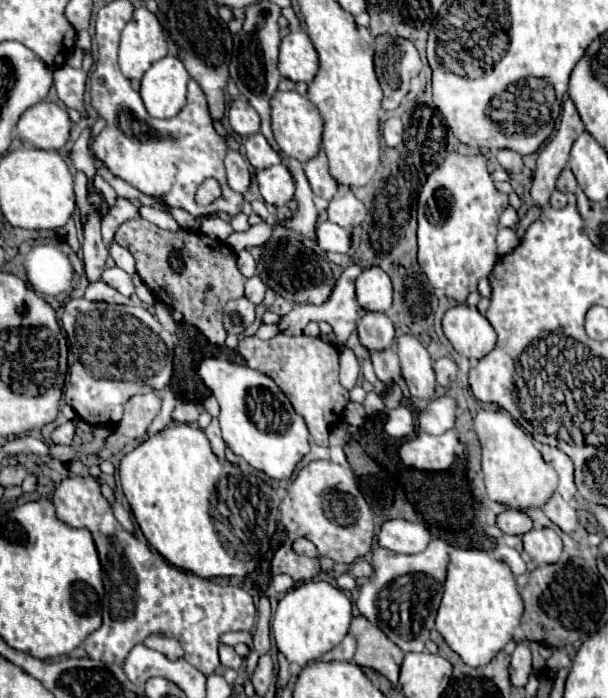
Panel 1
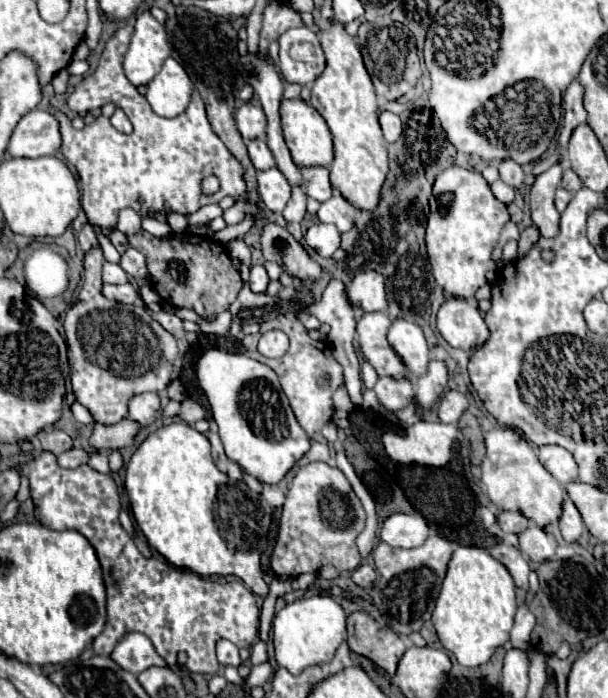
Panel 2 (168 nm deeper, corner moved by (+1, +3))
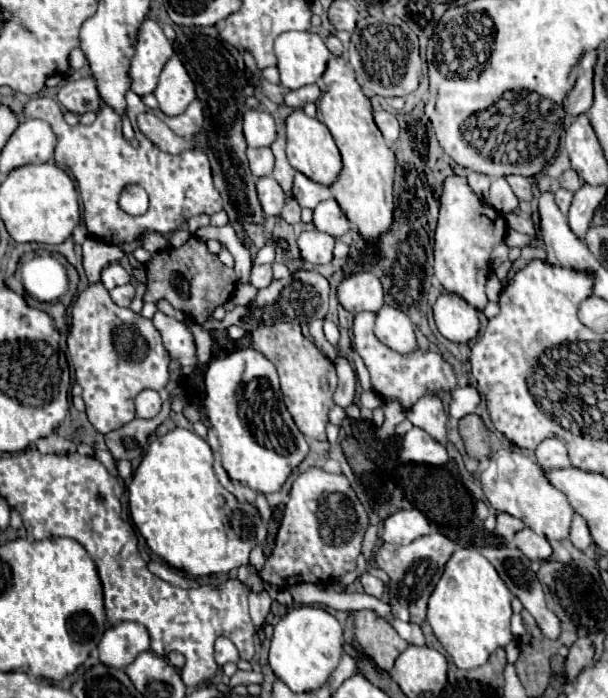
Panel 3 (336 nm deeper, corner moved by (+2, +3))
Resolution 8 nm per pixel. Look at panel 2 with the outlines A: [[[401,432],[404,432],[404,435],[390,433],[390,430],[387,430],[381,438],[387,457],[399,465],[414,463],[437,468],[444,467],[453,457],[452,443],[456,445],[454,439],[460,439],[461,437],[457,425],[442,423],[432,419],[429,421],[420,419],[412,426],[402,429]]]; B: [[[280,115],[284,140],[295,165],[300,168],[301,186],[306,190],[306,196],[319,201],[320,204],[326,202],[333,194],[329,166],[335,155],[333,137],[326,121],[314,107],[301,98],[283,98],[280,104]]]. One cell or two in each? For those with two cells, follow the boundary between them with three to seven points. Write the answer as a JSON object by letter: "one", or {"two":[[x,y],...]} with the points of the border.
{"A":"one","B":{"two":[[300,168],[304,166],[326,166],[328,168]]}}

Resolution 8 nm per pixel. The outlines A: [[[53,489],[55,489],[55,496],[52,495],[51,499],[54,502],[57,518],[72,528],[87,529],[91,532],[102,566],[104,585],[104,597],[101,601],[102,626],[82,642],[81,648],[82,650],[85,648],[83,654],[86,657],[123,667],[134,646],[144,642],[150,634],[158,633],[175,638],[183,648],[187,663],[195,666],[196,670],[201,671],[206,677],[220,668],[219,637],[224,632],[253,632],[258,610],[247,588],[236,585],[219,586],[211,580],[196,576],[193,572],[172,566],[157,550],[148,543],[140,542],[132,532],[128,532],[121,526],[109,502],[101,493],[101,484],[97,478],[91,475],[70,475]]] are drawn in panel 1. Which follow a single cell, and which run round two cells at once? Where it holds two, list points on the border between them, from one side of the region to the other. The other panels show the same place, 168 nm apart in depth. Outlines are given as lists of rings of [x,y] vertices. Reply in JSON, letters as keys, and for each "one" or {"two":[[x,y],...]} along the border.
{"A":"one"}

